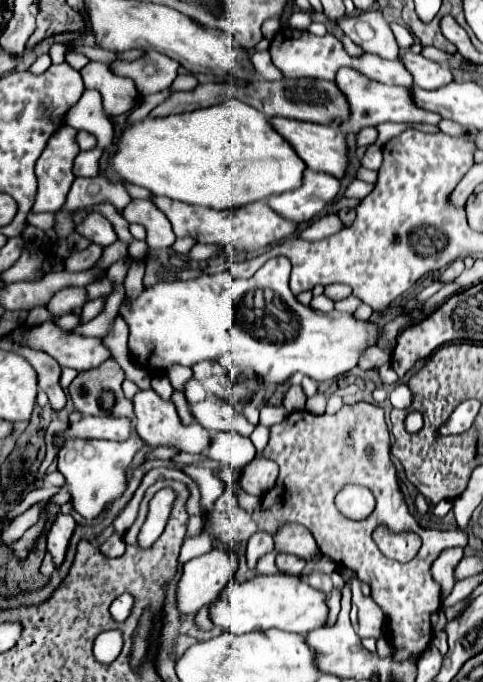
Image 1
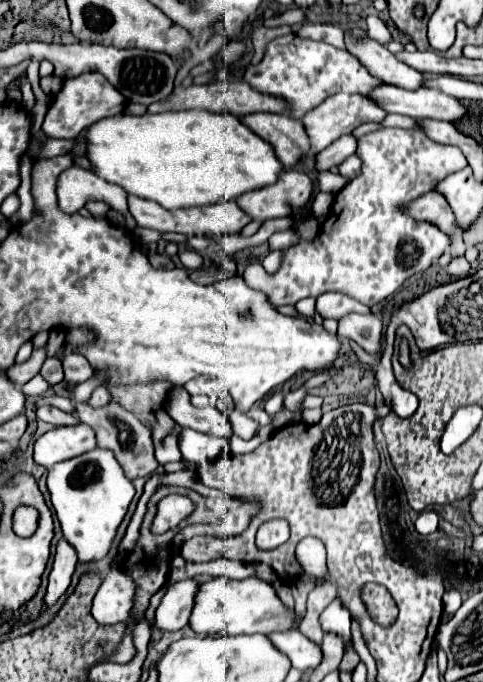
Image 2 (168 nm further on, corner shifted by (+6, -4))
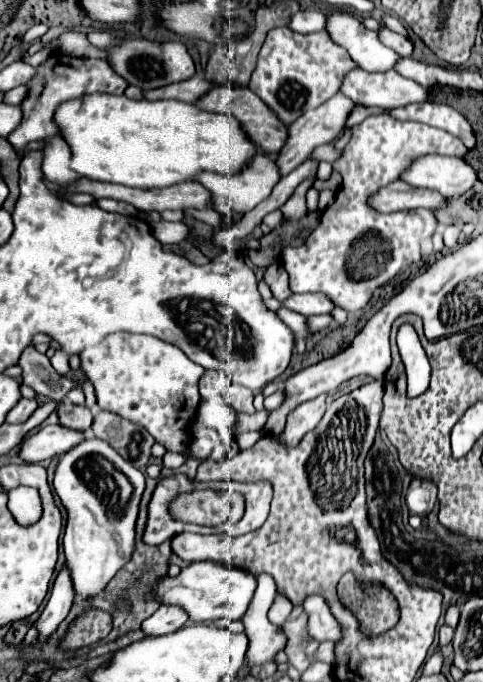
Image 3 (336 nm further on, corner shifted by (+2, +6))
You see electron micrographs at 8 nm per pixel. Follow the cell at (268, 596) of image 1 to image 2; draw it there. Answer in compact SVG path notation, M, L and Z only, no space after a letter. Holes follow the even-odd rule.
M225 576L213 578L199 586L195 596L195 608L191 612L191 628L201 636L211 634L271 634L271 632L289 632L295 628L297 614L289 610L277 596L275 588L257 578L249 576L245 580L231 580Z

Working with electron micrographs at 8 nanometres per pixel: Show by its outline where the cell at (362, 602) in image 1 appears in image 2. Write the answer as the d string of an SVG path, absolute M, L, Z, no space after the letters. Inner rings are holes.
M303 538L299 540L297 548L295 548L295 558L299 562L299 566L315 576L315 578L327 578L329 570L327 570L327 558L325 558L325 546L321 540L317 538Z

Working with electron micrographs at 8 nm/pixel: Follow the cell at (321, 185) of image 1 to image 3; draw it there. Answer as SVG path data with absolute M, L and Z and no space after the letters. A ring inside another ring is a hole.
M257 154L253 156L253 162L249 162L241 172L237 174L217 174L217 172L199 172L193 176L195 182L199 182L203 188L207 188L211 192L209 198L209 208L221 210L221 202L225 202L225 206L233 212L245 214L249 210L253 210L259 202L263 202L273 186L279 182L279 174L277 174L277 166L273 166L273 158L265 156L265 154Z

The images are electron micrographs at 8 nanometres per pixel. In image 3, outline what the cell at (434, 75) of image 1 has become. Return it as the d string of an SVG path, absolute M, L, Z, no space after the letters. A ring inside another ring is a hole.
M347 12L327 14L325 30L333 42L343 46L353 62L367 72L385 72L393 68L393 62L399 58L391 48L379 42L377 32L367 30L361 20Z

